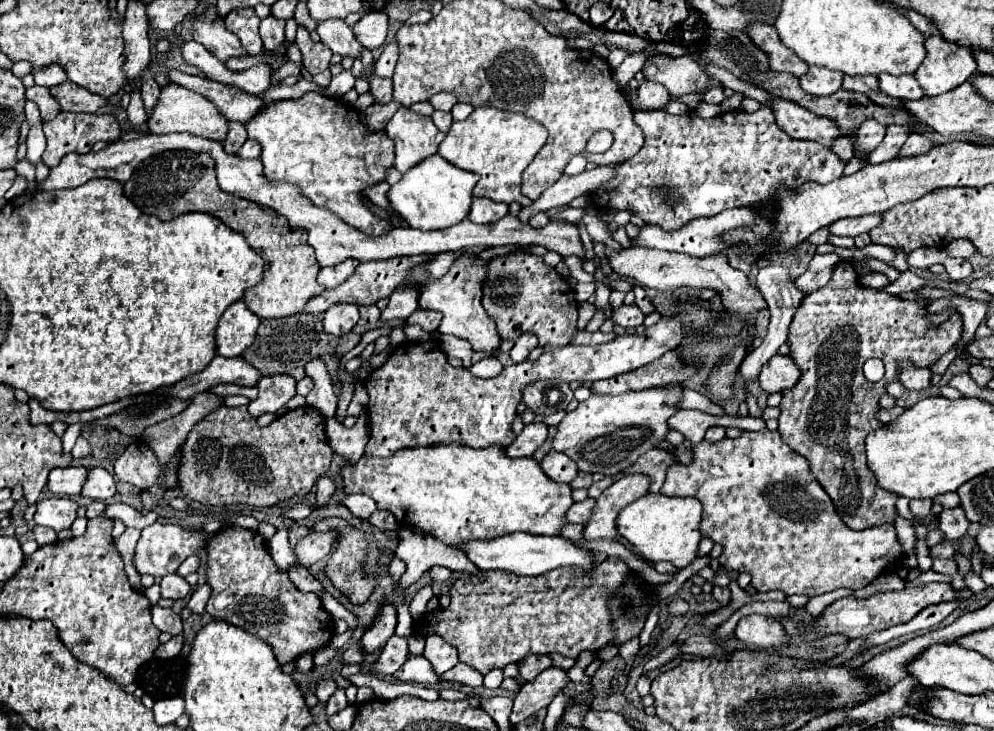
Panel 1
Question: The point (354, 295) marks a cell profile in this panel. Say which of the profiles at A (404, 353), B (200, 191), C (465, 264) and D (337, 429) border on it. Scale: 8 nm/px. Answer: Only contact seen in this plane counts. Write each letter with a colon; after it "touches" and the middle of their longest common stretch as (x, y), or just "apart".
A: apart
B: touches (313, 297)
C: touches (412, 267)
D: apart

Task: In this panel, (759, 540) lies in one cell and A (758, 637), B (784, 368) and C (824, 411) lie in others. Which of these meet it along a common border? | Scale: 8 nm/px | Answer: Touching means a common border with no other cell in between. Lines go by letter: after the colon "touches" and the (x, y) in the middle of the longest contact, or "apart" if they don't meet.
A: apart
B: apart
C: touches (825, 489)

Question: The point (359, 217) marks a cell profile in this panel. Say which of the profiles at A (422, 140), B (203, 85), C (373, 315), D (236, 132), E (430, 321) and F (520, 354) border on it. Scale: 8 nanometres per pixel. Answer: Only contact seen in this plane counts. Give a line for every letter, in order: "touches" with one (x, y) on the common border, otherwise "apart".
A: touches (393, 144)
B: touches (255, 114)
C: apart
D: touches (245, 131)
E: apart
F: apart

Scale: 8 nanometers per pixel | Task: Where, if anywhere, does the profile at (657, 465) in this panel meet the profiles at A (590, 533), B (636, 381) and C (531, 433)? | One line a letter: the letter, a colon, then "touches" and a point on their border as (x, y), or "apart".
A: touches (637, 472)
B: apart
C: apart

